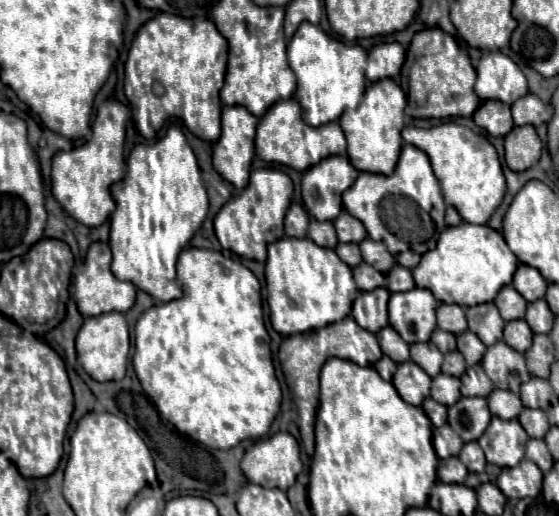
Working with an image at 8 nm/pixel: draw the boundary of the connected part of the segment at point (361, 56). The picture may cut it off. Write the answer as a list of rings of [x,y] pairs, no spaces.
[[[302,22],[294,38],[288,42],[288,64],[296,74],[298,88],[294,92],[302,106],[302,118],[310,126],[336,122],[348,108],[356,108],[364,96],[366,50],[358,44],[350,46],[330,38],[320,26]]]

